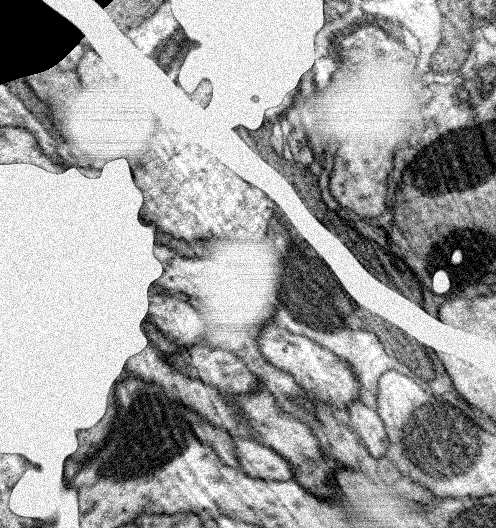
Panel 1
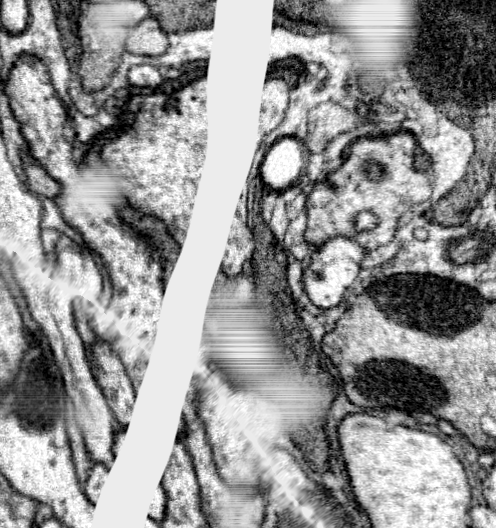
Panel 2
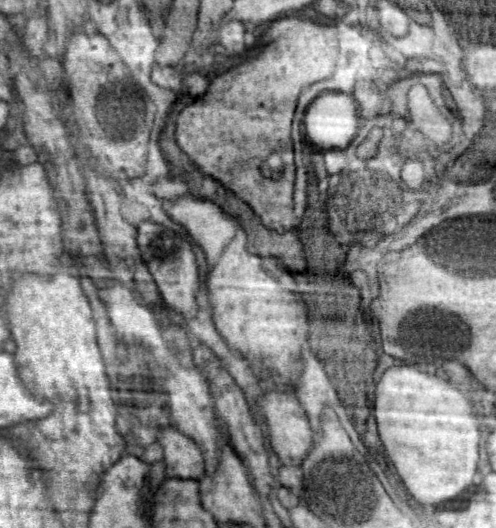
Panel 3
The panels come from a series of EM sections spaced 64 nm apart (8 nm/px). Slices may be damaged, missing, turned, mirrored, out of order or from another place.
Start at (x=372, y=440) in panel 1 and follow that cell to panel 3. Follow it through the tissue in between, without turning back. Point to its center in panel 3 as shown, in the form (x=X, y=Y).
(x=291, y=476)

